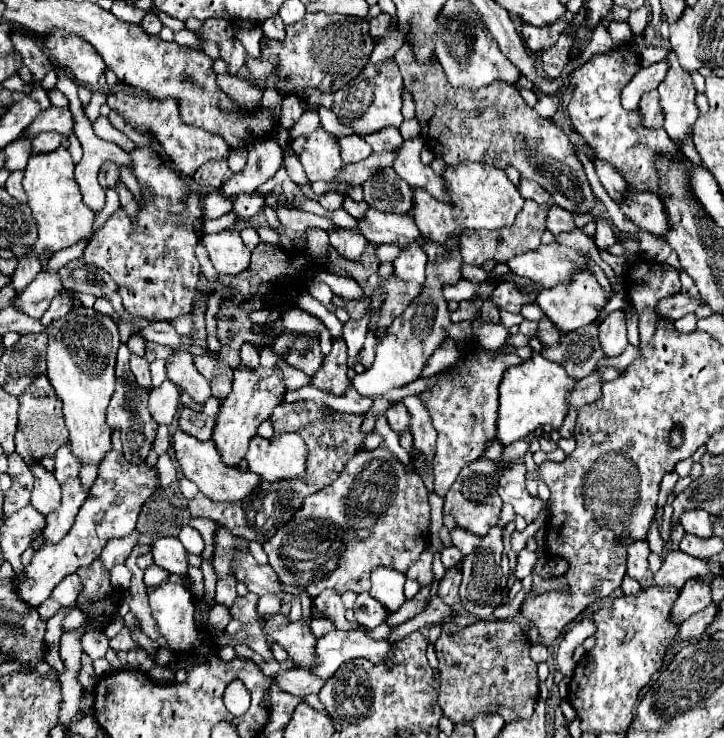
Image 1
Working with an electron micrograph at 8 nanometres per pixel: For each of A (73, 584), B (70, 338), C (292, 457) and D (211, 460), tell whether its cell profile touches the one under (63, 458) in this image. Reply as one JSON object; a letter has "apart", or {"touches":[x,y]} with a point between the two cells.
{"A":"apart","B":{"touches":[73,455]},"C":"apart","D":"apart"}

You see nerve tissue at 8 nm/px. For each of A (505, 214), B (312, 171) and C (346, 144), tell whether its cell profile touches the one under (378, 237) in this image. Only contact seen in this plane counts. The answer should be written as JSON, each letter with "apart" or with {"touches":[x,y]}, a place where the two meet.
{"A":{"touches":[416,225]},"B":"apart","C":"apart"}

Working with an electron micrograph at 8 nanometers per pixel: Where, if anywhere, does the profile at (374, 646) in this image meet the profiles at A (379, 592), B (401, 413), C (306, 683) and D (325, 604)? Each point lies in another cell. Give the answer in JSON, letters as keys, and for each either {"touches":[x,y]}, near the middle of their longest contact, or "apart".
{"A":"apart","B":"apart","C":{"touches":[318,676]},"D":{"touches":[347,629]}}

